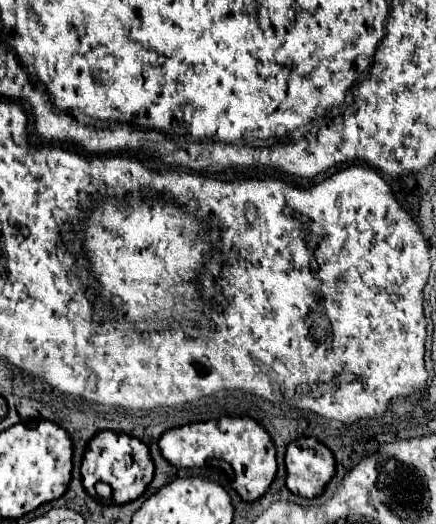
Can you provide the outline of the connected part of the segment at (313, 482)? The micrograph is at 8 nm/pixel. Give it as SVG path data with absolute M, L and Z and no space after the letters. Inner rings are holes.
M299 438L287 446L287 488L303 498L323 494L327 482L335 474L335 460L327 446L315 438Z

